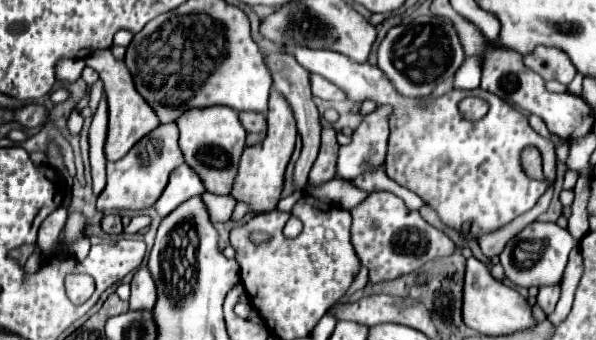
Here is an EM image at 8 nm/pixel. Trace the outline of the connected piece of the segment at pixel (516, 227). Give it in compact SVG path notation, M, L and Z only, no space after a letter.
M550 183L550 189L538 199L538 203L536 203L528 213L516 217L510 225L502 227L502 229L498 229L498 231L492 231L492 233L488 233L488 235L484 235L484 237L480 237L478 243L480 243L482 253L484 253L486 257L490 257L490 259L496 257L496 255L500 255L502 249L506 247L506 243L508 243L510 239L514 239L516 233L520 233L526 225L534 223L534 221L548 209L550 199L552 199L552 191L554 191L554 183Z

